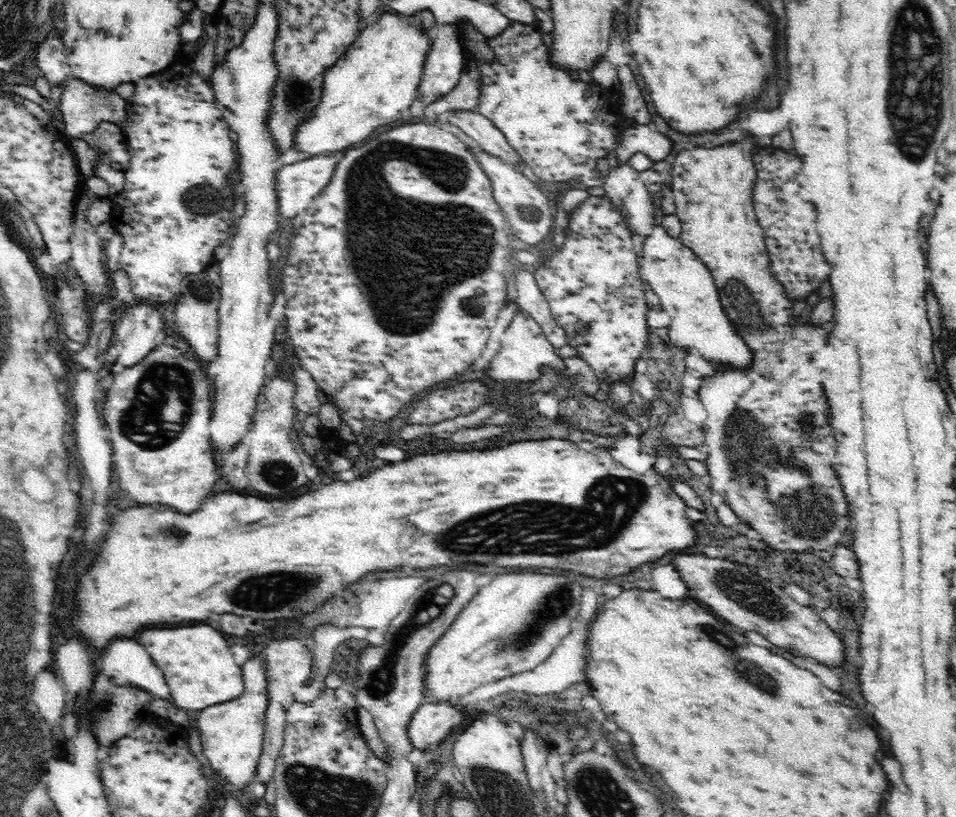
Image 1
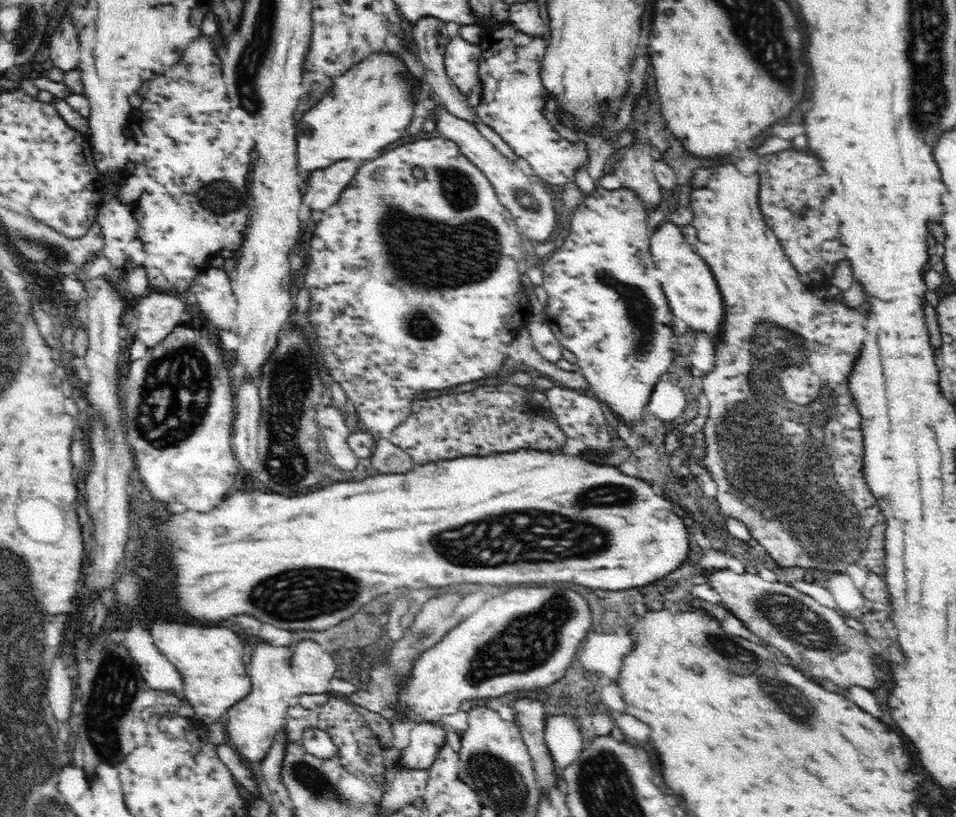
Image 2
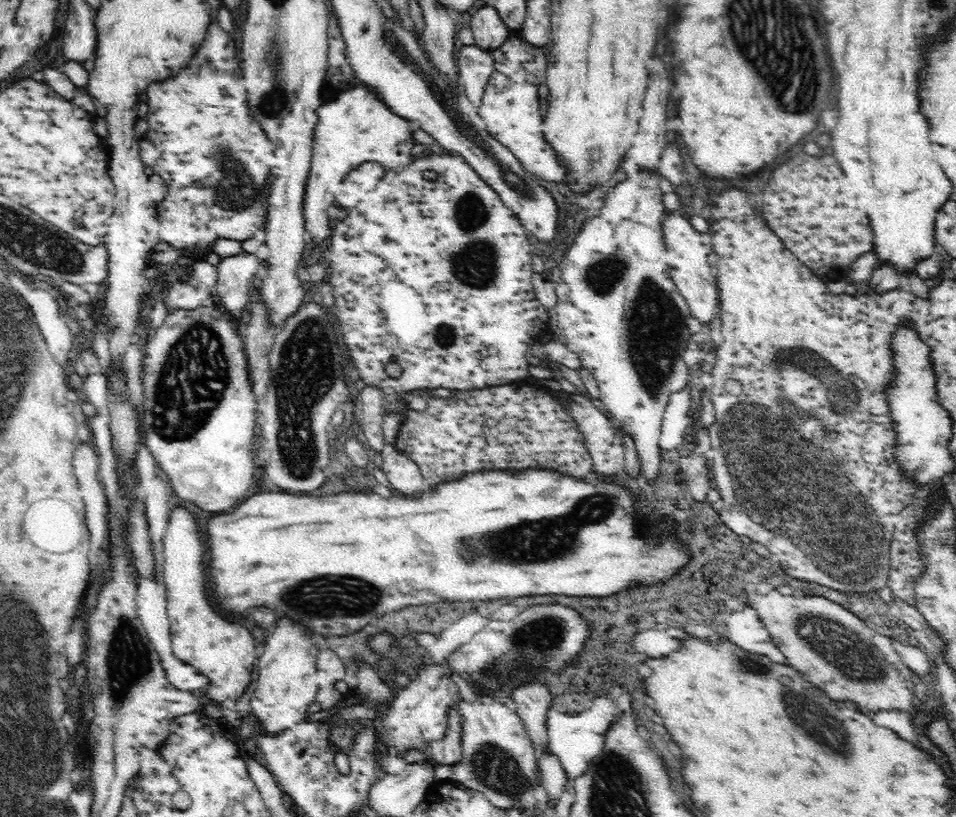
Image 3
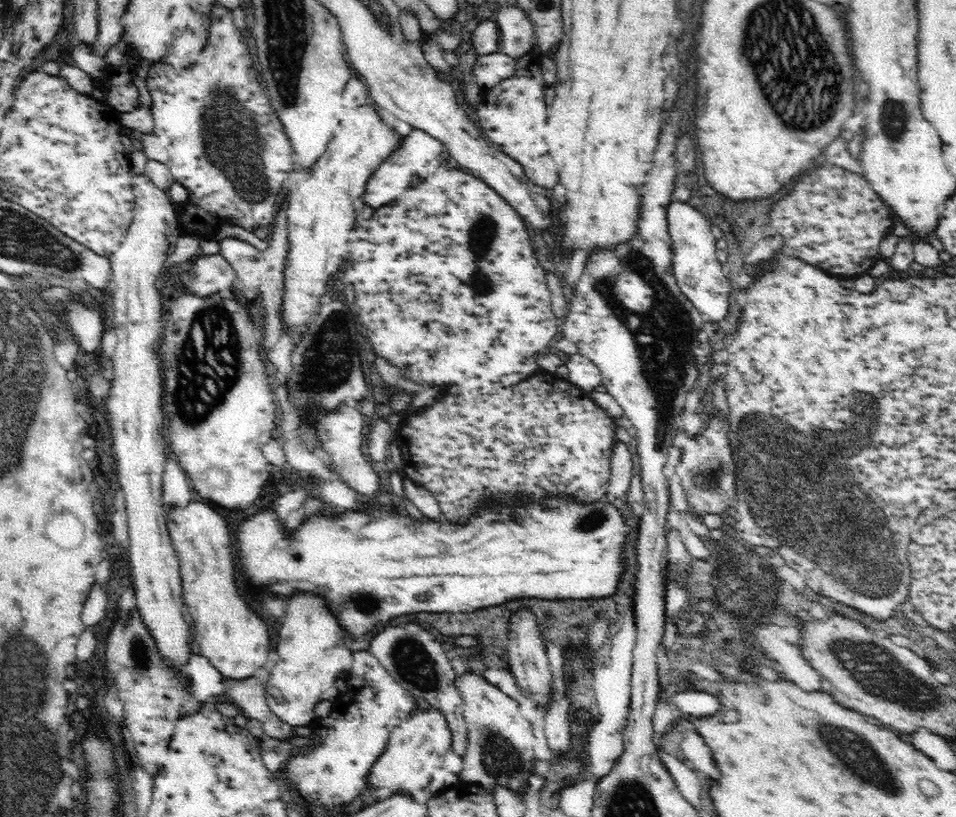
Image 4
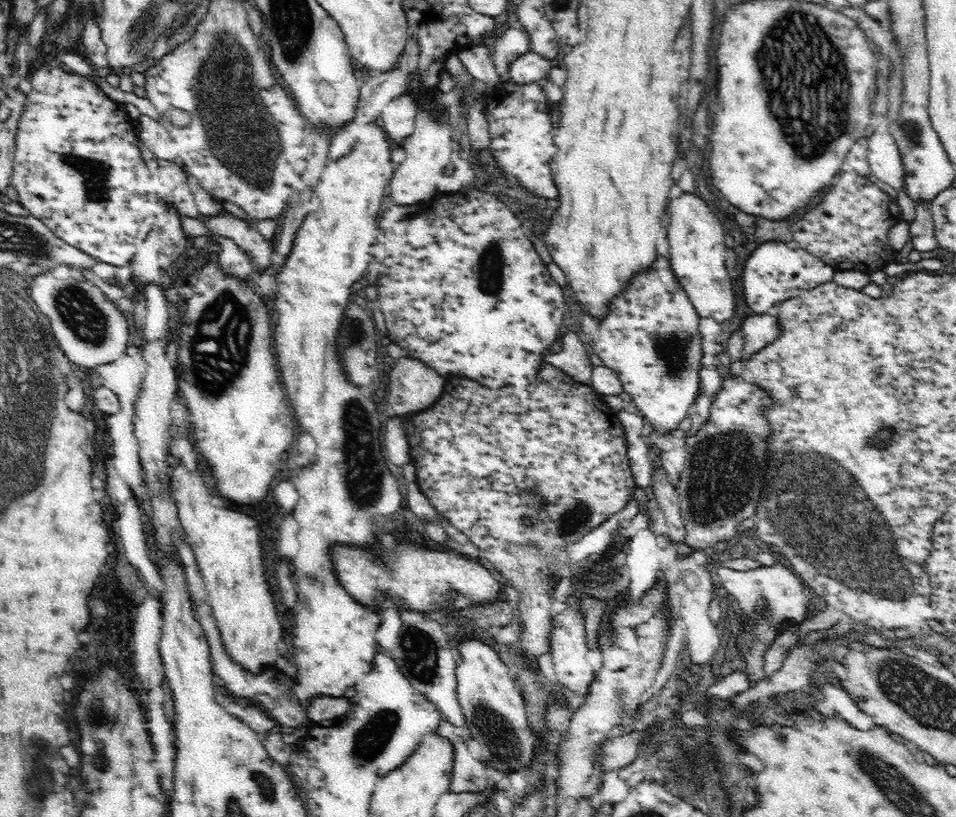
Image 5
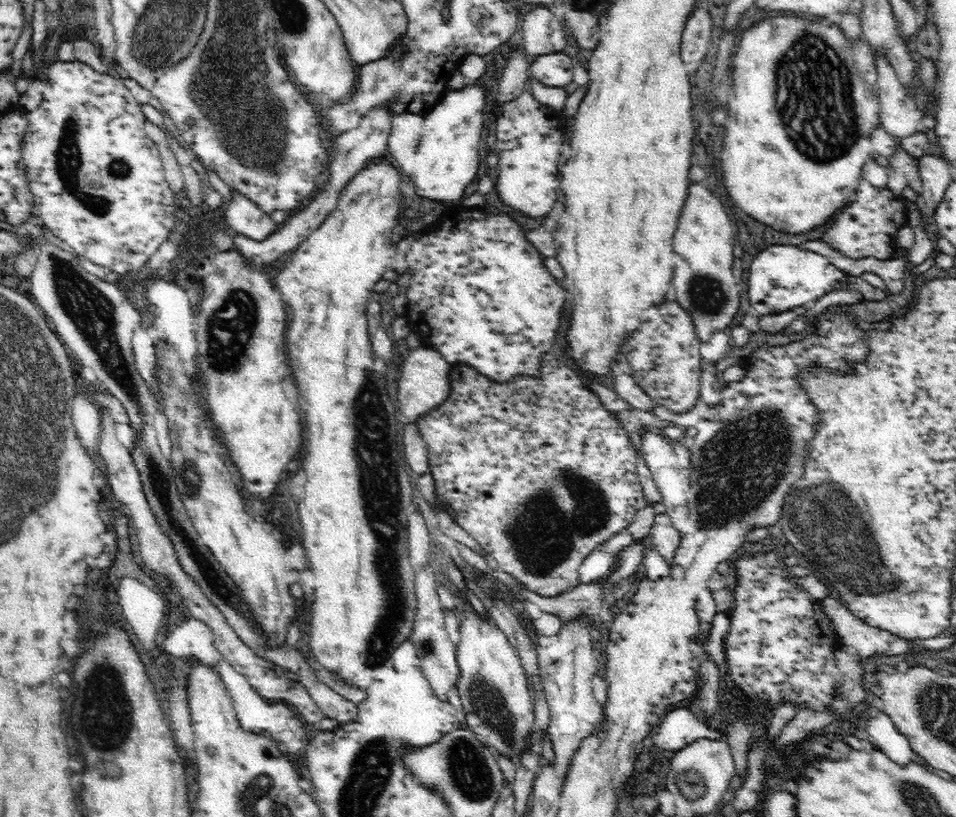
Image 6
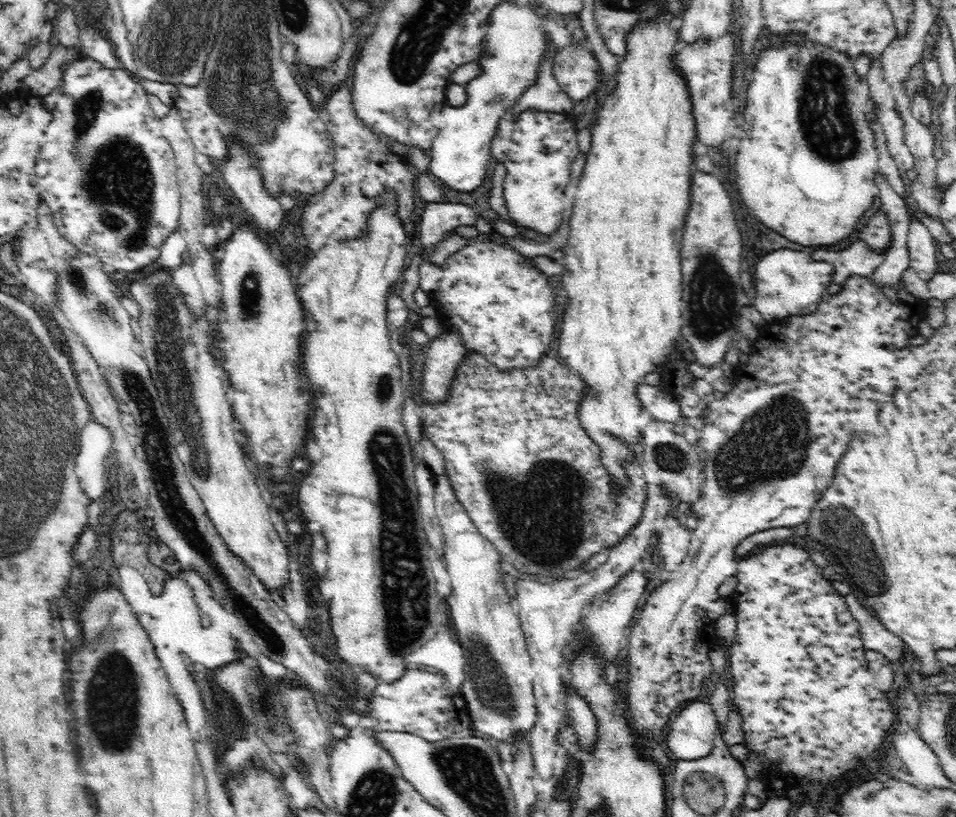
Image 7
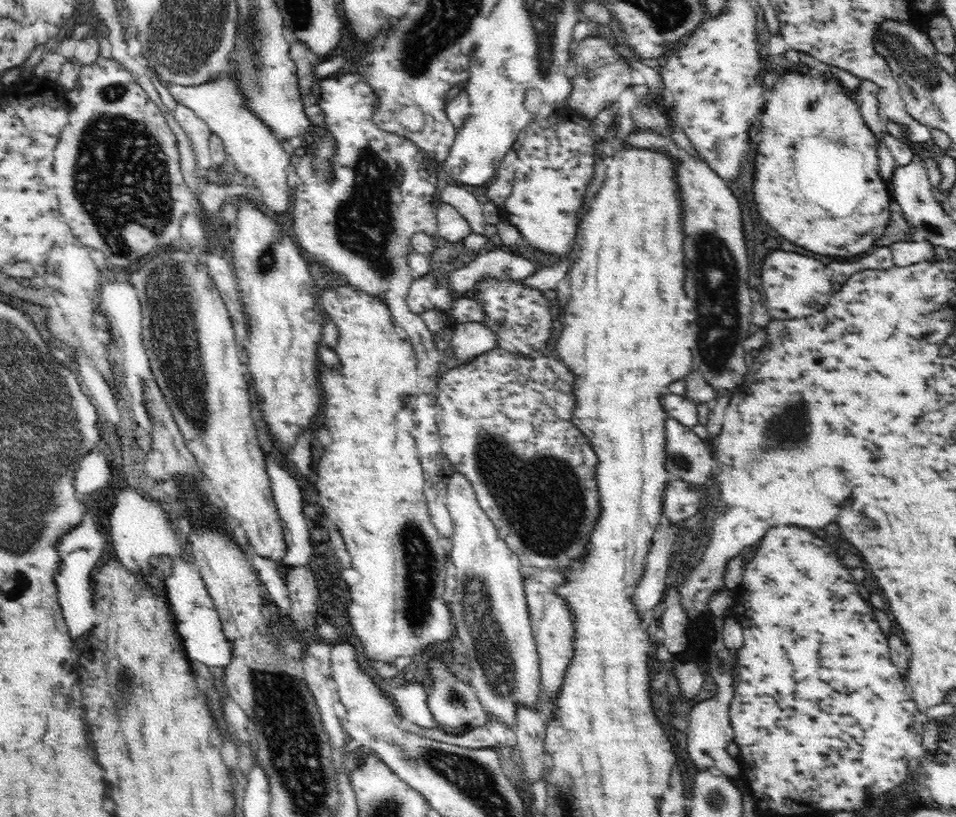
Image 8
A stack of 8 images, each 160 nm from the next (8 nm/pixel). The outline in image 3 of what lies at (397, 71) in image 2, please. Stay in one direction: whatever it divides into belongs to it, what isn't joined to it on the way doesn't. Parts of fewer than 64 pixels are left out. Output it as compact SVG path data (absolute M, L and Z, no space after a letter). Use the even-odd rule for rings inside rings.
M358 86L348 92L339 92L331 97L319 109L317 109L317 125L313 129L313 151L311 167L309 168L309 180L306 183L306 191L303 200L303 217L305 228L311 236L313 248L322 249L325 240L328 240L332 232L330 225L329 208L336 207L334 192L341 182L355 168L364 162L380 162L386 169L404 168L412 162L412 150L414 146L413 132L408 129L408 121L396 116L382 101L382 98L374 90L365 86Z

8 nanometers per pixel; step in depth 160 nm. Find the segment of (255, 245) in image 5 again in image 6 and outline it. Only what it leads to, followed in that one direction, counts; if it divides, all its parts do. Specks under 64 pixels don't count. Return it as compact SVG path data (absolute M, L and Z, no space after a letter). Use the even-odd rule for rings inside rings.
M240 191L231 193L232 198L226 207L225 218L233 234L261 241L276 232L280 225L274 222L270 212L264 212Z

